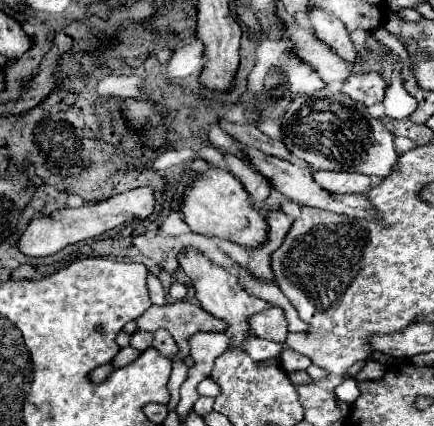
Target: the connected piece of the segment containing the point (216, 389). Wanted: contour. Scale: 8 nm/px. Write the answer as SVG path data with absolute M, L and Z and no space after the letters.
M207 377L205 381L199 383L199 395L209 395L209 397L217 397L221 393L221 387L217 381L213 381L211 377Z

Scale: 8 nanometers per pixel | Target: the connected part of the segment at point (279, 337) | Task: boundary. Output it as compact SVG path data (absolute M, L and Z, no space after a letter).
M269 307L261 313L255 315L255 319L251 321L253 325L253 331L257 337L265 337L265 339L271 339L271 341L283 341L287 337L285 333L285 317L283 317L283 311L281 309L275 309L275 307Z

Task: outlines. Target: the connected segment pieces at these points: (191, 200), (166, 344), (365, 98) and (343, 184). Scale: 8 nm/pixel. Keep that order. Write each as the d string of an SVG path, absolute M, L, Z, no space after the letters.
M209 165L207 171L197 173L197 179L185 193L181 211L191 231L201 235L213 235L247 249L259 249L269 235L269 225L265 217L261 217L261 213L253 209L249 193L241 185L241 181L215 165Z
M159 329L155 333L155 339L153 339L151 345L153 345L153 349L157 349L165 357L175 357L179 353L179 347L177 347L173 335L167 333L167 331L163 331L163 329Z
M351 71L351 77L347 77L341 85L341 91L349 95L351 99L371 107L375 103L381 103L385 99L385 81L379 73L363 73L363 71Z
M317 171L313 179L331 193L367 193L371 189L371 179L361 173L343 171Z

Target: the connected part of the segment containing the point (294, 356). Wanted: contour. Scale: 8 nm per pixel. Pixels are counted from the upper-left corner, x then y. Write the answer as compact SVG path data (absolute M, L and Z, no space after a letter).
M285 349L283 355L281 355L281 367L289 373L293 371L301 371L301 369L307 369L311 365L311 359L301 355L301 353L293 353L291 349Z

